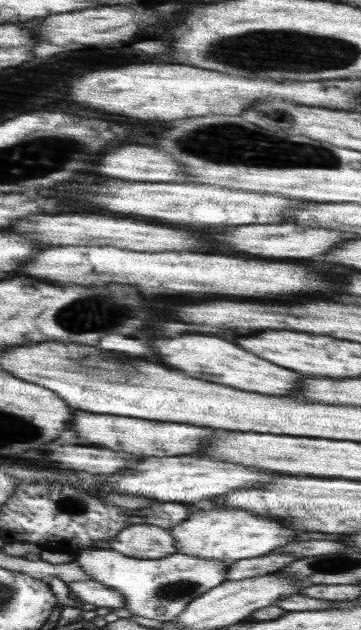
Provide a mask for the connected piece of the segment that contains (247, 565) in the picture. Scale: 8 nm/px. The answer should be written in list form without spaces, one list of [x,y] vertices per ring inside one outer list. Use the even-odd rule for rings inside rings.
[[[267,554],[267,556],[243,558],[243,560],[237,560],[235,566],[229,568],[227,580],[241,580],[241,578],[249,578],[249,576],[269,574],[295,560],[299,560],[299,556],[295,556],[295,554]]]

